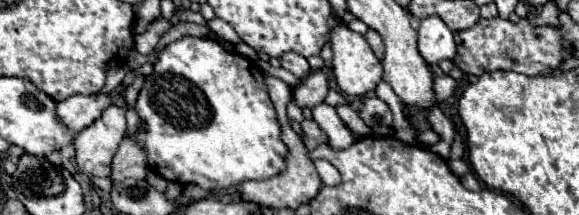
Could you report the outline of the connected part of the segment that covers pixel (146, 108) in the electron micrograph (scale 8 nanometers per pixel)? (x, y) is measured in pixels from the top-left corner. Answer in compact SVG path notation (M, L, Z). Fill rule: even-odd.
M184 36L180 40L174 40L170 42L164 50L158 52L158 58L154 62L154 72L150 76L146 76L144 80L144 86L138 94L138 100L136 100L136 106L134 106L138 118L140 118L140 130L136 132L136 142L138 146L146 152L148 156L148 166L152 172L156 172L158 176L170 180L170 182L178 182L178 184L198 184L200 188L204 190L216 190L216 188L226 188L230 184L238 186L240 182L244 180L264 180L264 178L270 178L270 176L276 176L280 172L284 172L284 156L286 156L286 146L282 144L280 140L280 126L278 126L278 120L276 120L276 112L274 112L274 106L268 98L268 90L266 90L266 84L264 84L264 76L260 72L260 68L240 56L238 52L230 52L226 50L220 42L212 40L212 38L198 38L198 36Z

